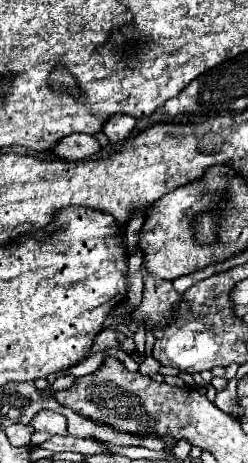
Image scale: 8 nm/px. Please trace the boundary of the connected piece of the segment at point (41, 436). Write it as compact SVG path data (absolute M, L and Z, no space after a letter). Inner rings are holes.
M40 410L32 422L34 426L34 436L32 436L32 442L36 446L40 446L42 442L46 442L48 438L60 434L64 436L66 434L66 416L54 412L54 410Z

